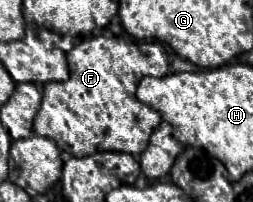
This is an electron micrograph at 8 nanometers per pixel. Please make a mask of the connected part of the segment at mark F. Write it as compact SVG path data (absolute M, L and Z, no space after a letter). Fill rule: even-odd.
M90 36L78 42L68 54L70 80L48 82L44 100L34 118L34 132L58 144L72 156L88 156L102 150L140 154L154 128L162 122L160 114L136 98L136 86L144 76L166 76L168 56L160 42L124 42L118 38Z

